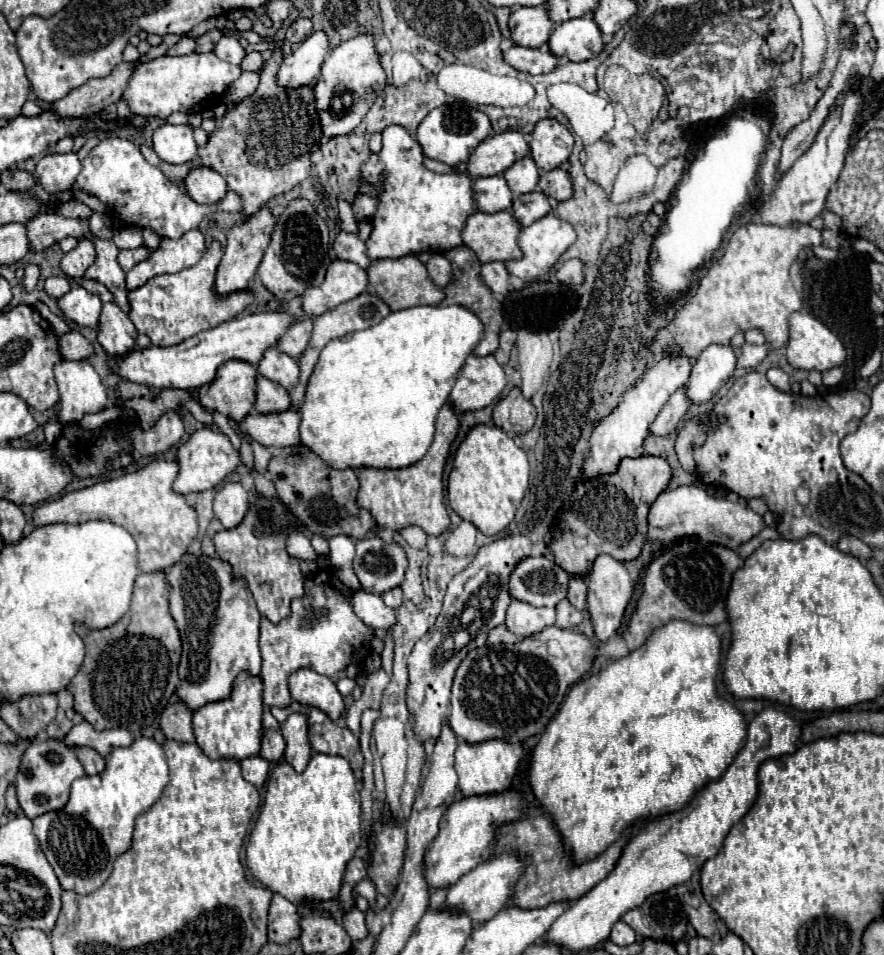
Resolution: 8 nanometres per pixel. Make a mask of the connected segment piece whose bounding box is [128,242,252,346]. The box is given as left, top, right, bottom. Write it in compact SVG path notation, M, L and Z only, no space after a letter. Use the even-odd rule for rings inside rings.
M212 242L212 246L204 252L202 260L196 266L186 268L178 274L156 276L148 280L144 286L130 290L128 318L134 322L136 330L144 332L152 340L152 344L172 346L184 342L186 338L196 336L202 330L216 328L218 324L232 320L236 314L240 314L252 302L252 294L250 292L238 292L230 296L214 294L214 276L220 258L222 248L218 242Z

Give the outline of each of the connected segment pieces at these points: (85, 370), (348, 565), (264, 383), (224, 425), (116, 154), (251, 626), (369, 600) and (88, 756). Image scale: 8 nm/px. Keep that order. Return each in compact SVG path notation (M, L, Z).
M62 358L54 366L54 378L60 392L58 420L62 424L80 422L84 414L100 412L106 408L106 388L88 362Z
M334 536L330 540L330 564L336 572L336 576L352 590L358 590L358 578L352 570L354 560L354 540L348 536Z
M258 376L256 378L256 402L254 402L254 410L262 412L262 414L272 414L272 412L282 412L290 408L290 398L286 388L282 388L280 384Z
M214 412L212 416L214 416L214 422L216 422L218 430L220 430L224 436L228 436L228 440L232 442L232 446L238 450L238 448L240 448L240 442L242 442L242 440L240 440L240 436L236 434L236 430L234 430L234 428L228 424L228 418L226 418L224 414L220 414L220 412Z
M122 138L102 140L82 160L82 172L74 186L98 196L110 208L112 226L128 224L150 228L162 238L182 238L208 214L208 204L194 202L182 186L172 184L160 168L148 164L136 144Z
M186 554L174 566L168 568L166 580L172 586L170 612L172 612L172 618L176 620L176 626L182 636L182 660L178 666L180 686L178 686L176 694L178 694L178 700L184 702L188 708L184 708L184 704L168 706L160 716L160 730L166 736L166 740L194 742L192 722L190 722L192 712L210 702L228 700L240 672L250 672L250 676L260 674L260 650L258 650L260 612L258 612L256 602L252 600L252 594L248 592L248 586L244 584L244 580L234 582L230 564L220 558L210 558L210 556L196 558L192 554Z
M356 592L352 596L352 608L354 614L372 628L390 628L396 622L394 610L388 608L378 594Z
M76 748L76 756L82 762L82 766L84 766L84 770L86 770L88 776L104 772L106 760L94 748Z

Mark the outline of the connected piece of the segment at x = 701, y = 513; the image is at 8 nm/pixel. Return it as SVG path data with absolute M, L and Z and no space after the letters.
M678 486L674 490L664 490L650 508L648 514L648 538L658 540L664 546L672 544L676 538L698 536L708 542L716 542L738 550L744 542L752 540L764 530L764 518L756 514L742 502L730 502L726 498L711 496L700 486Z

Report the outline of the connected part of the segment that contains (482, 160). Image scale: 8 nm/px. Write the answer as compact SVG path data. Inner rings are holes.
M506 130L502 134L492 134L474 148L468 158L468 172L472 176L496 176L516 160L528 156L528 152L530 148L522 132Z

